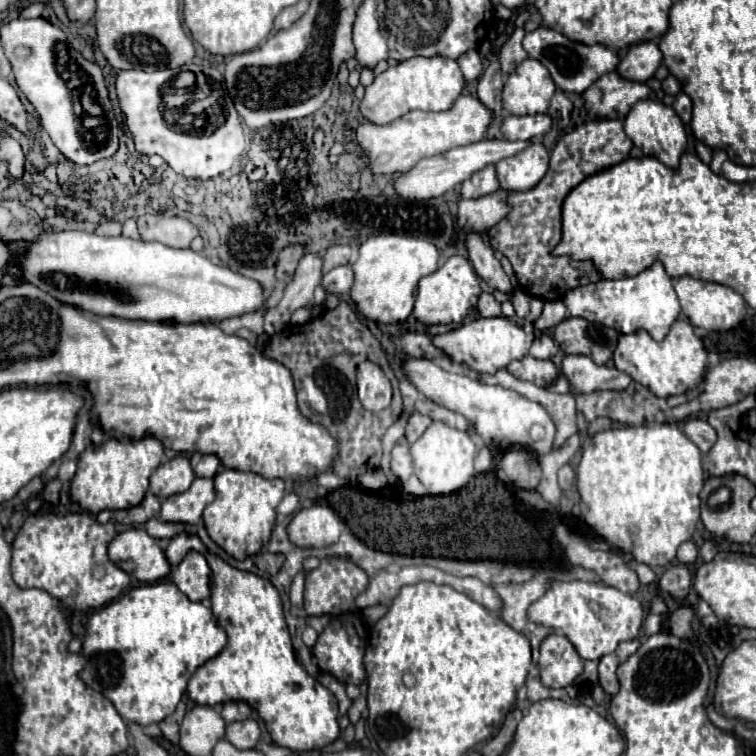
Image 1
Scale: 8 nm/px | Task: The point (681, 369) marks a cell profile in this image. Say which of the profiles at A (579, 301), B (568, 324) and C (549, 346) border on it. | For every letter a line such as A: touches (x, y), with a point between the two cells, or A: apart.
A: touches (650, 334)
B: touches (614, 348)
C: apart

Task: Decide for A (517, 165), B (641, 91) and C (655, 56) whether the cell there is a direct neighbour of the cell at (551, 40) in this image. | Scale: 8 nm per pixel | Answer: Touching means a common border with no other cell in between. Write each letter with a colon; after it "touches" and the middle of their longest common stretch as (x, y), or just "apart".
A: apart
B: touches (598, 79)
C: touches (618, 64)

